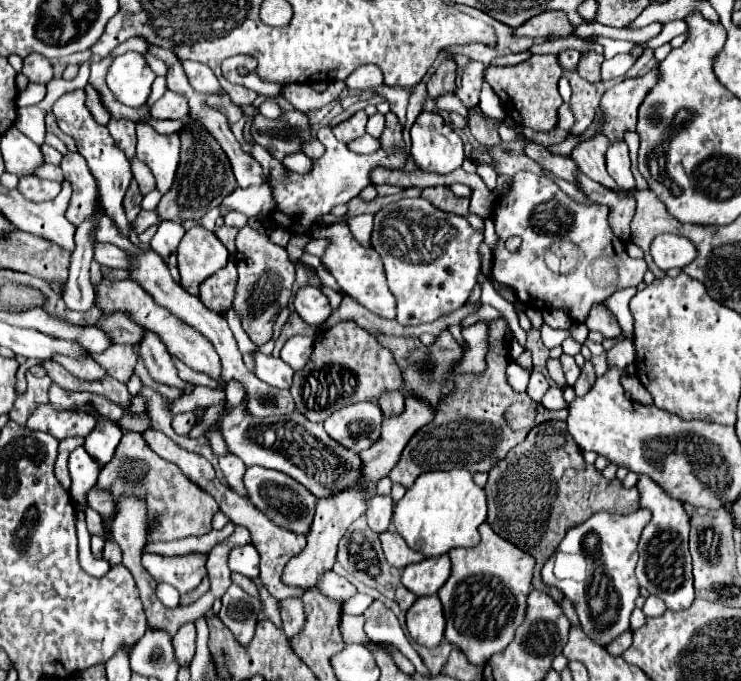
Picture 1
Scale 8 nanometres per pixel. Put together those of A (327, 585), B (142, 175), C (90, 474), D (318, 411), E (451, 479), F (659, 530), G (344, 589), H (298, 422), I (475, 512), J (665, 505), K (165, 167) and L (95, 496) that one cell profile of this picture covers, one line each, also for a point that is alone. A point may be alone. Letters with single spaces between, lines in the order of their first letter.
A G
B
C
D
E I
F J
H
K
L

